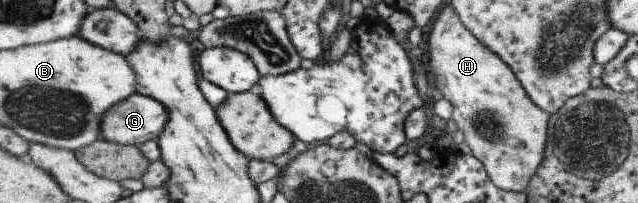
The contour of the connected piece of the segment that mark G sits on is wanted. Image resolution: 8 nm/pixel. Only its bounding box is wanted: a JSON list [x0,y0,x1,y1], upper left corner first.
[101,93,171,146]

